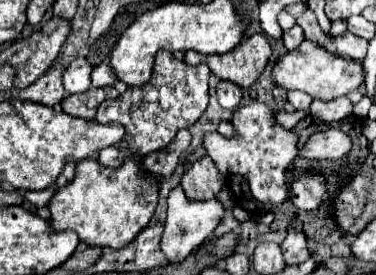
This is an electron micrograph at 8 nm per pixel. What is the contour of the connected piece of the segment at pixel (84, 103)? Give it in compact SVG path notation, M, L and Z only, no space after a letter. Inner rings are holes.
M106 86L106 88L90 88L84 94L70 94L60 102L60 108L66 114L78 116L78 118L86 118L86 120L94 120L96 116L96 108L106 100L106 98L116 98L118 92L114 90L114 86Z

